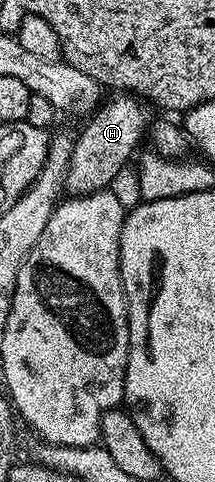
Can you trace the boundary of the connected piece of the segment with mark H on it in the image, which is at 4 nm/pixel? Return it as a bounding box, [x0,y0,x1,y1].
[65,96,148,196]

